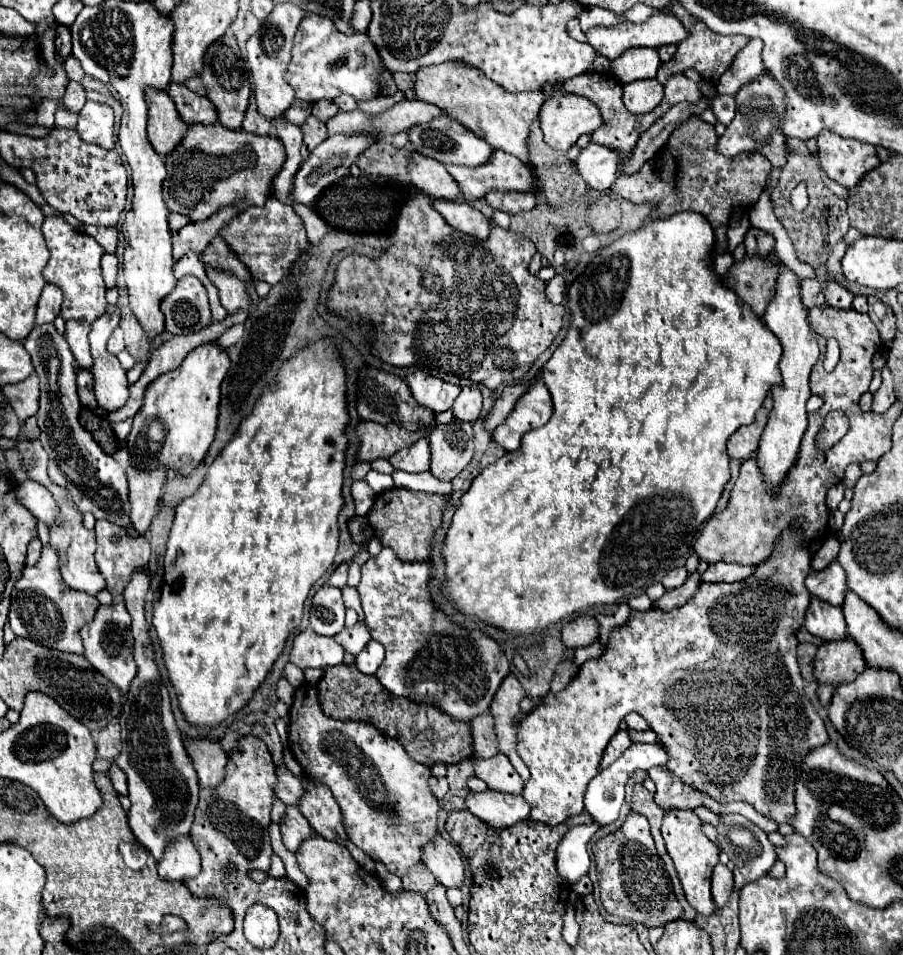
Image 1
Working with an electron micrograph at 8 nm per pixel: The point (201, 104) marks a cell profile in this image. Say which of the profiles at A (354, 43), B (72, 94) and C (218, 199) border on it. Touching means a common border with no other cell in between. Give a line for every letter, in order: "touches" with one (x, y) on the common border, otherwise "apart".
A: apart
B: apart
C: touches (203, 123)

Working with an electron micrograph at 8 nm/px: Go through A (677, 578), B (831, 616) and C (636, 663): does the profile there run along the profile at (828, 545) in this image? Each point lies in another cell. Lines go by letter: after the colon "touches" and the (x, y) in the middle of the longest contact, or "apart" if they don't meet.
A: apart
B: apart
C: touches (810, 562)

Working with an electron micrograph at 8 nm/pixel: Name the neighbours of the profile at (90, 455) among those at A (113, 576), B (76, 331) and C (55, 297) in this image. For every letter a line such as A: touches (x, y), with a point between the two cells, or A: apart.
A: touches (111, 522)
B: touches (71, 351)
C: touches (44, 323)

